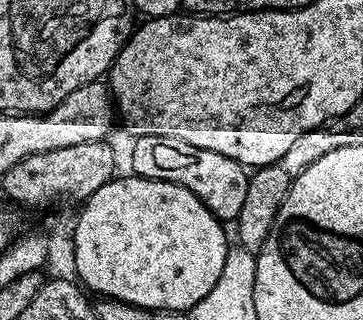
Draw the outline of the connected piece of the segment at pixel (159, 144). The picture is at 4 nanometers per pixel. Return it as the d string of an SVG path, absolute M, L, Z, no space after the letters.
M138 135L132 140L133 143L133 168L132 174L141 176L142 179L158 179L159 181L167 181L179 185L183 189L187 189L191 193L195 193L195 197L199 197L199 201L203 201L203 205L207 205L207 209L217 219L222 221L236 221L239 217L239 209L243 209L243 201L247 198L247 185L249 184L250 172L239 161L235 161L231 157L223 157L223 153L215 153L215 149L199 149L199 145L187 145L187 141L179 141L179 137L155 137L154 135Z

